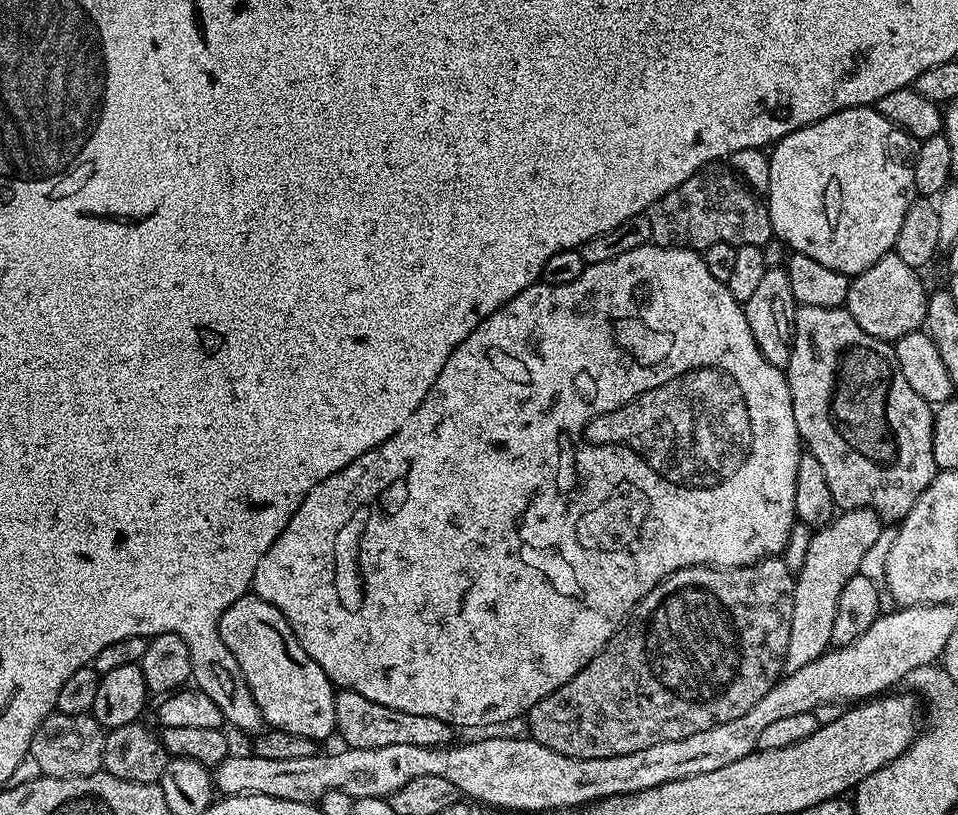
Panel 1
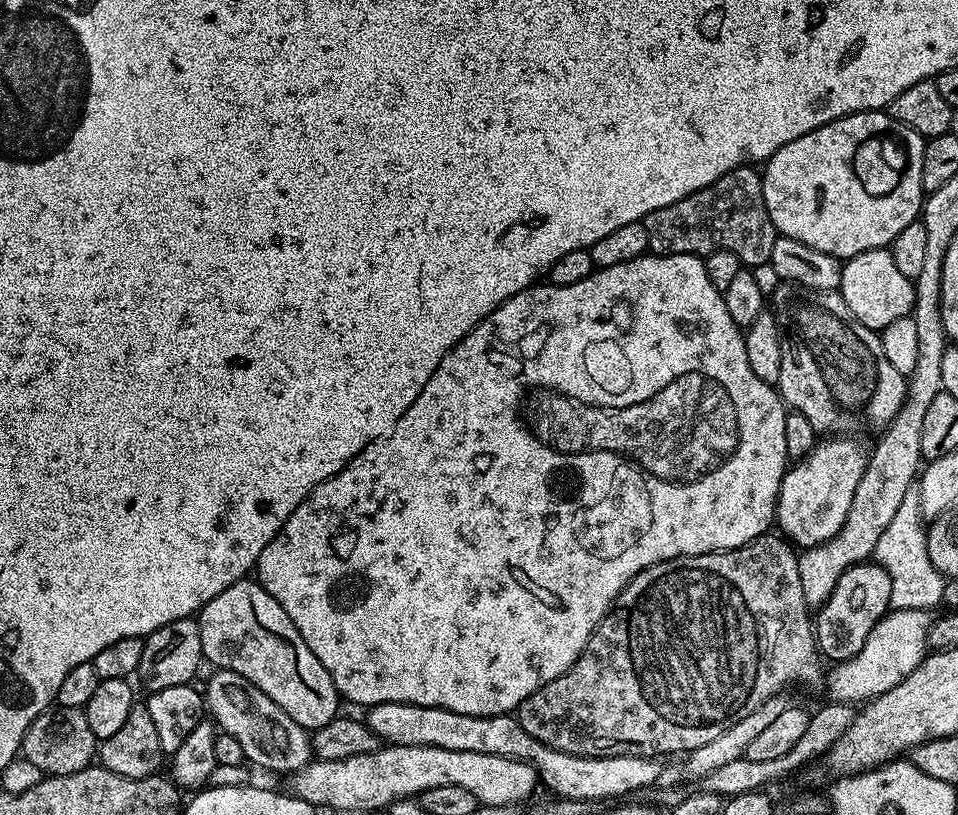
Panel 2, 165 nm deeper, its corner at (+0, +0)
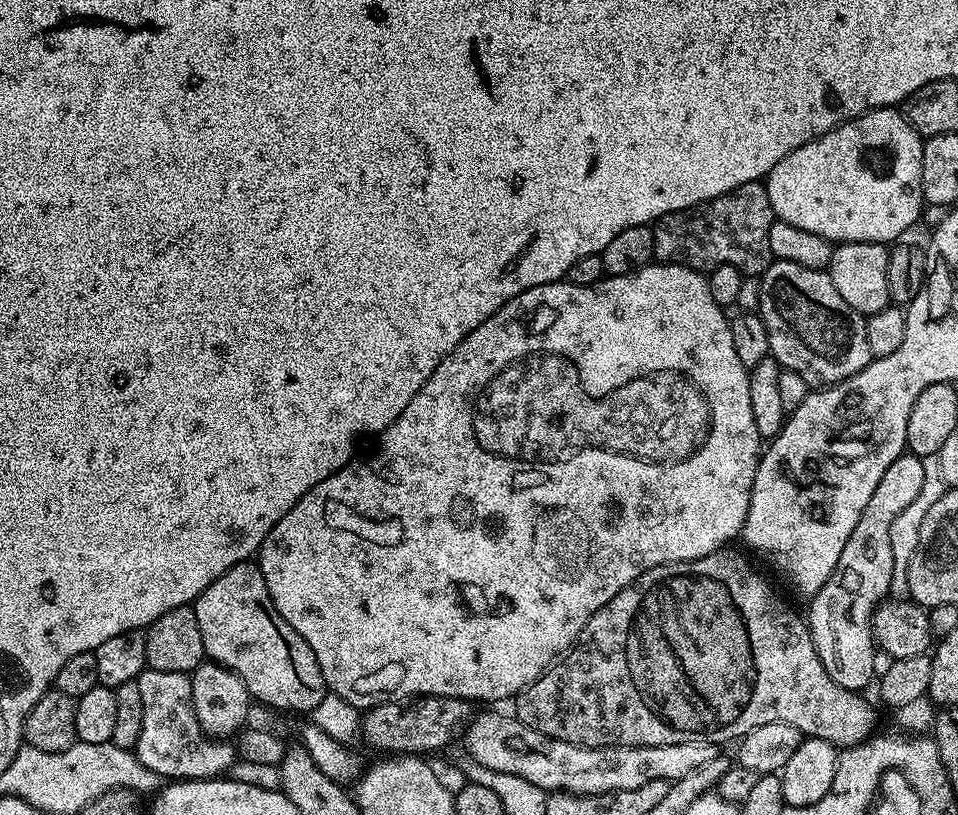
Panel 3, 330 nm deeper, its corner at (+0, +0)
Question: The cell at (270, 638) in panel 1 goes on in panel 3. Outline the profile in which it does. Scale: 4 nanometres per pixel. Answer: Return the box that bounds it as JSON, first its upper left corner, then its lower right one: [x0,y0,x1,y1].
[194,562,326,714]

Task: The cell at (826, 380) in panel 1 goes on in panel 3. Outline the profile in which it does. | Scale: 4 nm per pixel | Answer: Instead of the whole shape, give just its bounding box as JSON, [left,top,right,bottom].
[758,259,874,386]

